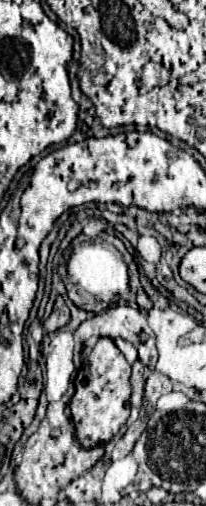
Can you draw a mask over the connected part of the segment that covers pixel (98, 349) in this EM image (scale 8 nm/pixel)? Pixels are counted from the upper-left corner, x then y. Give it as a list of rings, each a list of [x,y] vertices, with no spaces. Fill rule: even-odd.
[[[100,338],[88,362],[80,368],[76,380],[76,394],[70,402],[76,438],[84,448],[94,448],[110,442],[130,416],[130,364],[110,338]]]

